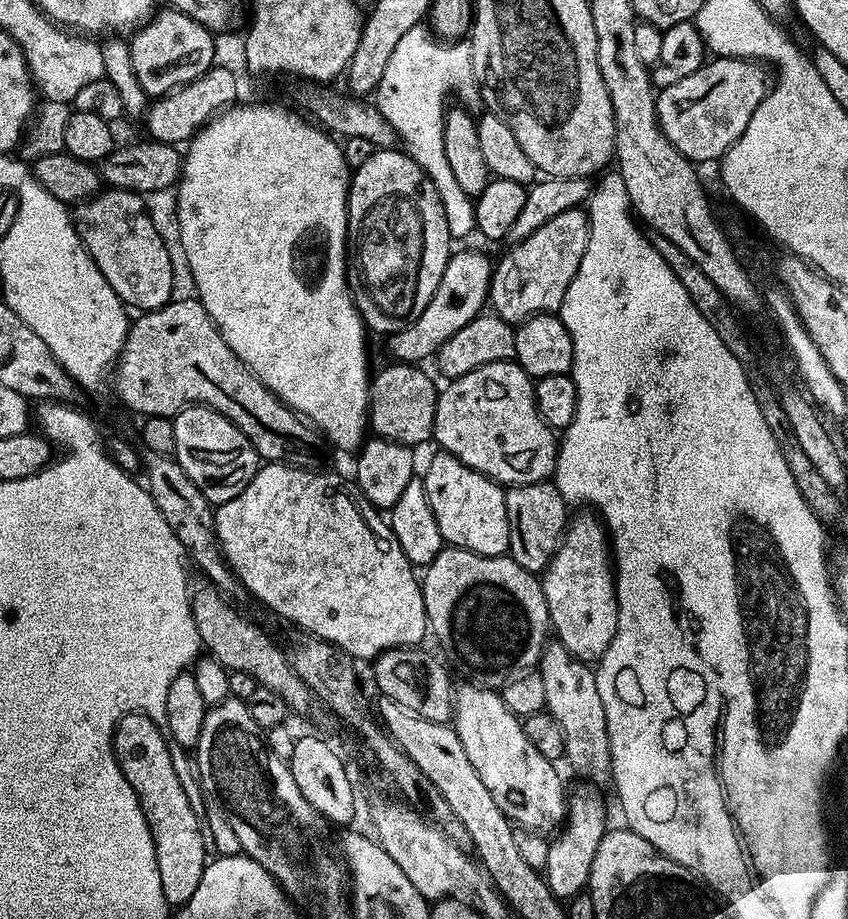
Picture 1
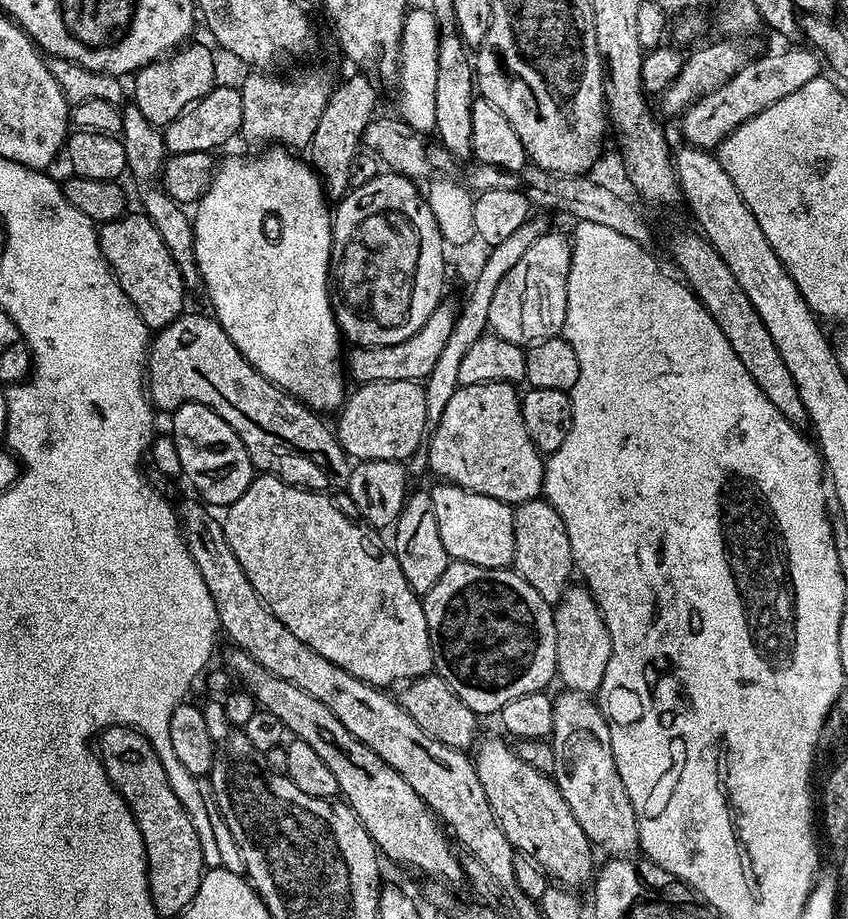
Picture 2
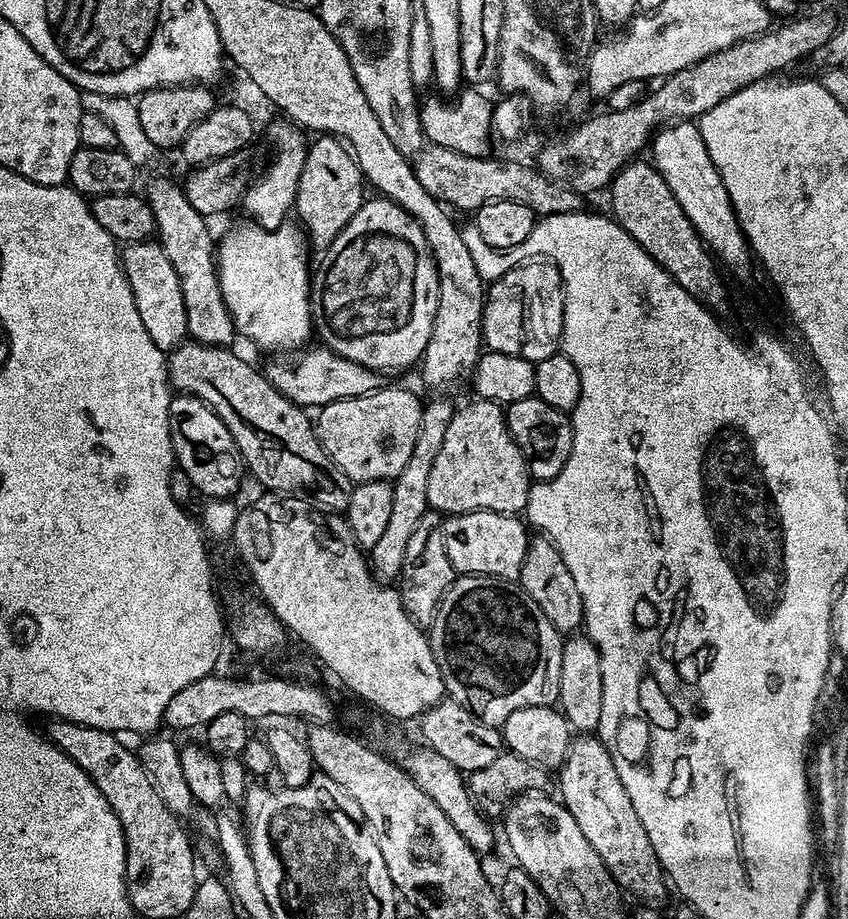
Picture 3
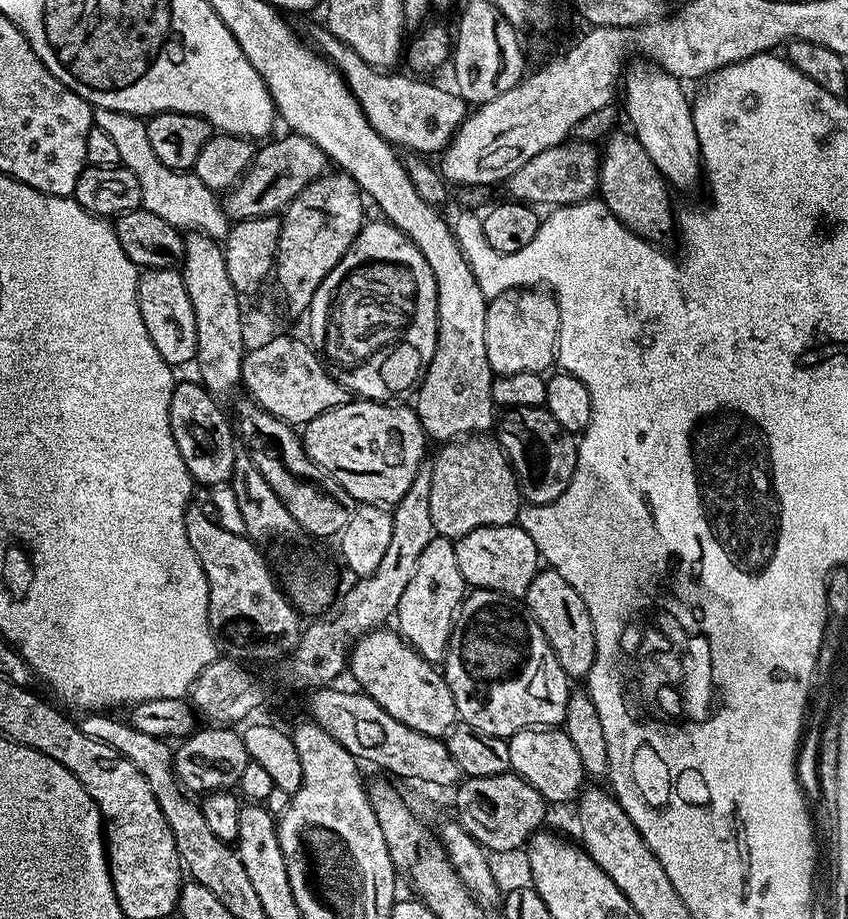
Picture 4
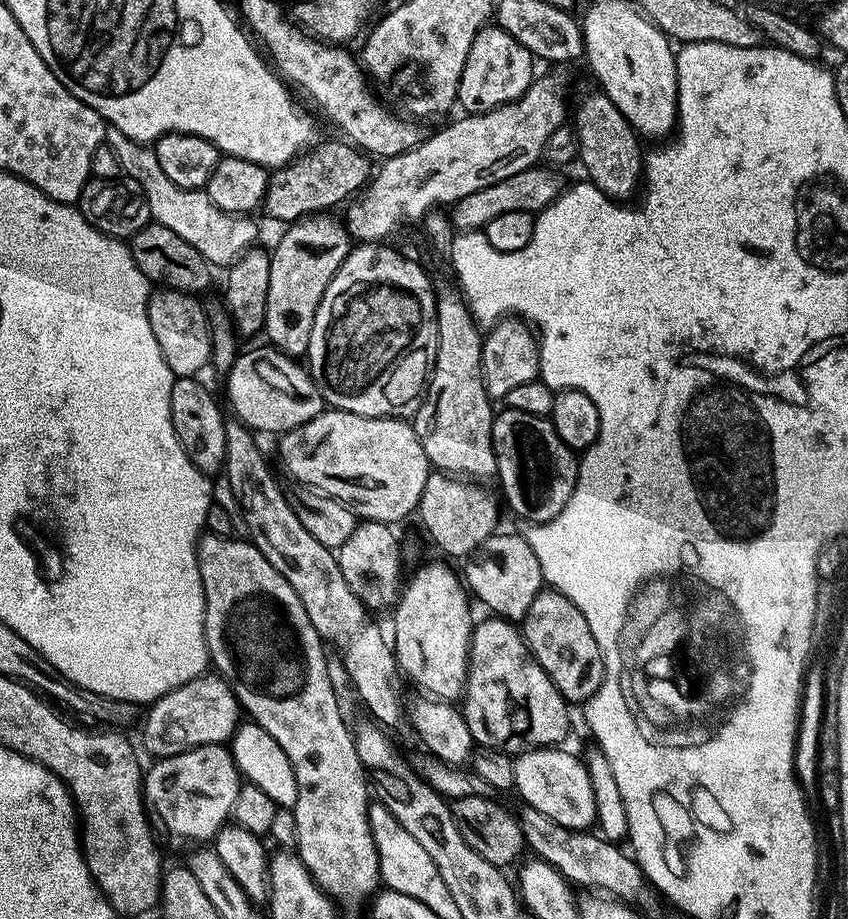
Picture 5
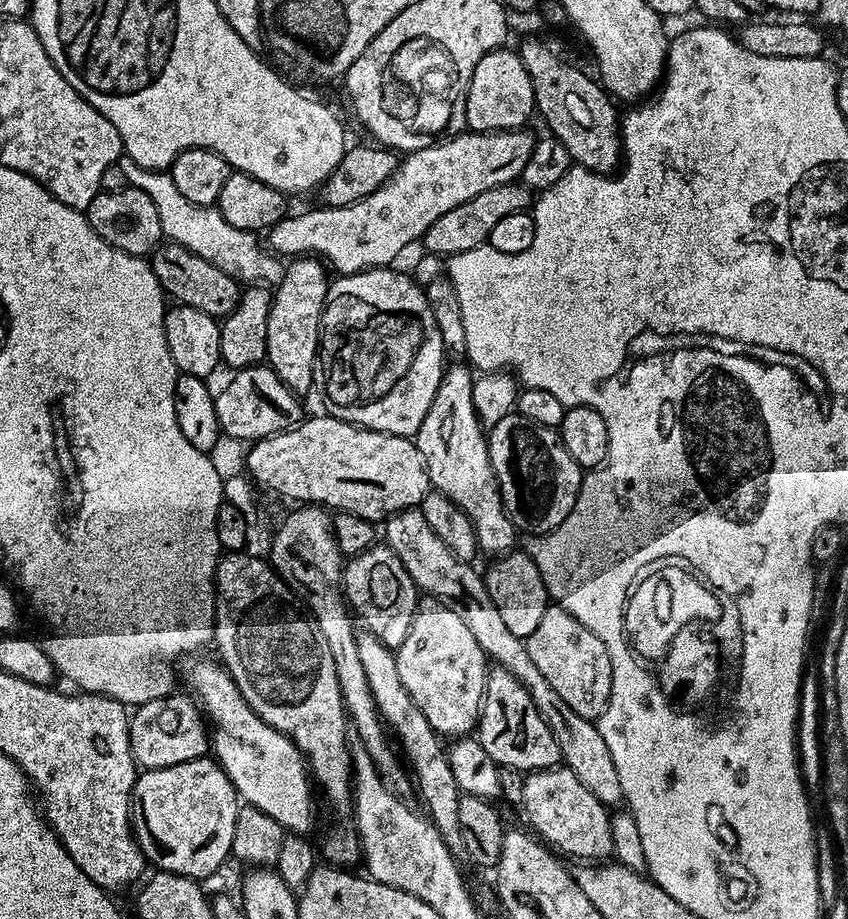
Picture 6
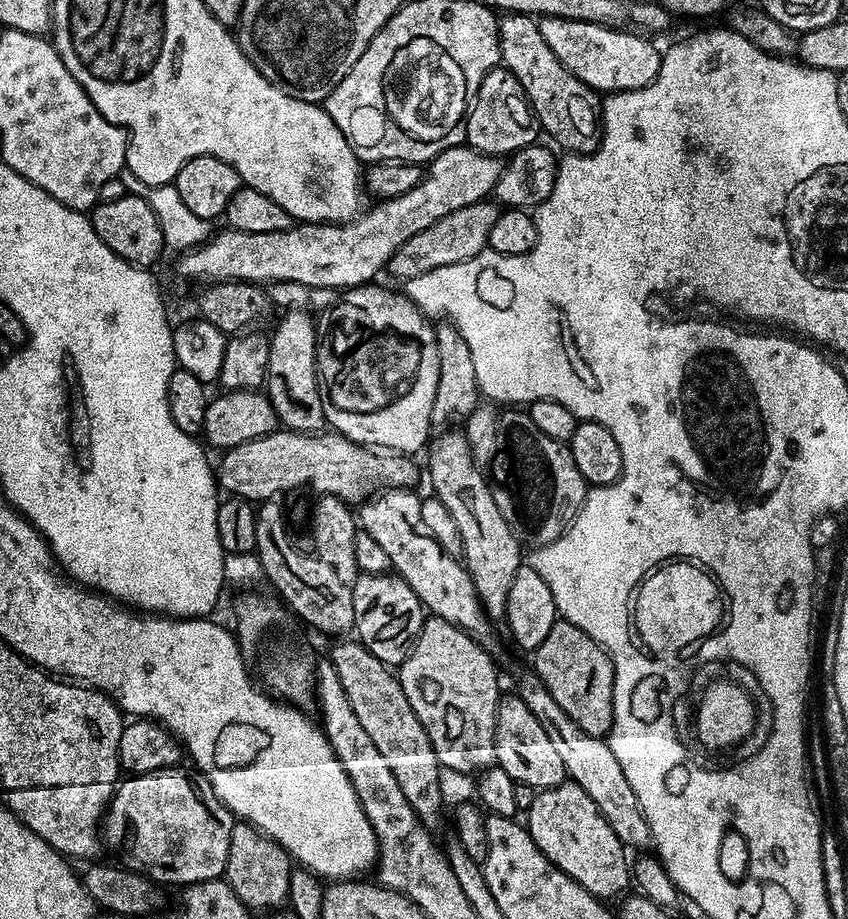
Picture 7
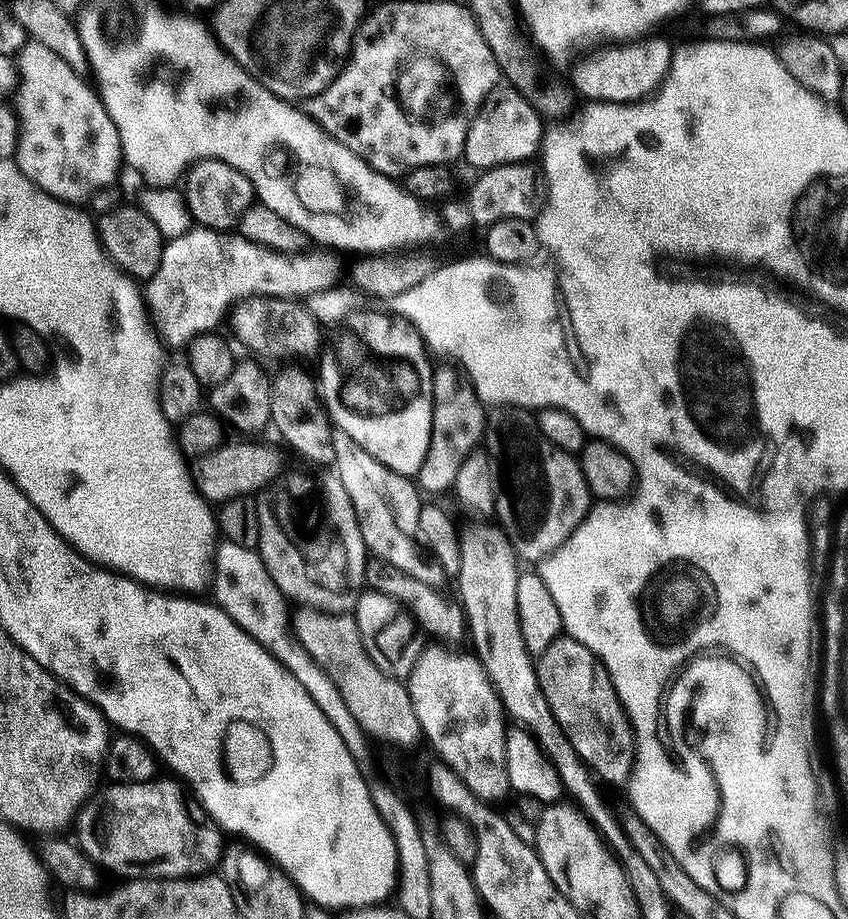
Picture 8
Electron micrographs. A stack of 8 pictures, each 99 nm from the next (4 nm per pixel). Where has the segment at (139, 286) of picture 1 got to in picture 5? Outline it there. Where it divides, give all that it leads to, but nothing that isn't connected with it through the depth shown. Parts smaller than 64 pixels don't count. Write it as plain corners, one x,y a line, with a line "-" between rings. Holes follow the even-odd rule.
165,287
156,290
148,297
148,317
150,330
154,330
154,338
158,338
158,346
162,350
162,358
166,366
170,366
173,377
195,377
205,367
209,367
212,358
212,330
210,316
199,304
197,297
190,292
180,292

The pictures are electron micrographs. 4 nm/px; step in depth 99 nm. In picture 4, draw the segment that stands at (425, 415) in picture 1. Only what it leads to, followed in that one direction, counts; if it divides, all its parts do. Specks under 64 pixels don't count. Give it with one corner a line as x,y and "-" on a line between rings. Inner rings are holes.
352,398
303,425
306,454
331,479
338,481
353,501
381,506
397,504
410,489
420,465
425,463
426,437
416,409
396,403
400,402

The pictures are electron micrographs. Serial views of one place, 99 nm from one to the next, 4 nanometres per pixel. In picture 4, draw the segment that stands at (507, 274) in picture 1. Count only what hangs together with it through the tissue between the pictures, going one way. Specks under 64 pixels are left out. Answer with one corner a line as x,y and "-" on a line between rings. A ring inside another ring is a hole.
543,287
509,288
488,300
486,358
496,376
523,372
547,373
556,359
556,339
559,333
560,311
556,297

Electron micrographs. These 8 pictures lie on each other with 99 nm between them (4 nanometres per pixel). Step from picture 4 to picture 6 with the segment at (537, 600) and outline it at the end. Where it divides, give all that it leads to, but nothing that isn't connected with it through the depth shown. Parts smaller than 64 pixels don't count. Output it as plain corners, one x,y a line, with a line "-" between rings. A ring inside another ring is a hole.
550,606
546,614
542,614
542,622
534,630
534,634
526,637
528,653
534,666
542,673
542,678
554,686
558,698
574,710
582,718
595,721
606,710
610,702
610,690
612,689
612,663
610,654
598,638
578,618
571,616
566,609
559,606

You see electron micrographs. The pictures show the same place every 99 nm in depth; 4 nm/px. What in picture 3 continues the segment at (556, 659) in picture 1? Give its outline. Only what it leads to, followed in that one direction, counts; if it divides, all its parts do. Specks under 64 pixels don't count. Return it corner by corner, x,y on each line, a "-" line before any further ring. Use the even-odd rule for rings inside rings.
580,734
573,739
564,763
558,769
560,775
559,799
565,808
574,814
574,822
586,834
586,842
598,850
598,858
610,870
610,874
625,893
633,892
640,902
656,902
664,896
666,873
660,867
660,861
654,854
654,846
650,846
650,837
646,834
646,826
642,826
642,818
638,818
638,810
634,810
634,802
630,802
630,794
626,794
626,786
622,786
622,778
618,778
618,766
614,766
614,758
610,758
610,750
596,734

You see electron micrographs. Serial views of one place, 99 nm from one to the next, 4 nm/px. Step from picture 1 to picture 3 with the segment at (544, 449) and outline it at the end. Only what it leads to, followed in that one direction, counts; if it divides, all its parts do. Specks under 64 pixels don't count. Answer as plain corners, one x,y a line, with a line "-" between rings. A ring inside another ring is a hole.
476,398
473,401
473,404
460,404
446,427
446,436
434,459
427,483
429,509
444,516
457,516
463,512
523,513
530,487
528,461
510,434
505,409
492,400

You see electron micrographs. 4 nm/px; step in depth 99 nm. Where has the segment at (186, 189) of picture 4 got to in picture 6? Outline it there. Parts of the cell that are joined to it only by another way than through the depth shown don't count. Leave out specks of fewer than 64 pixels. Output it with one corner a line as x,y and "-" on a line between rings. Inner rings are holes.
127,158
121,159
119,165
122,174
126,174
128,184
150,194
150,202
158,206
158,218
162,222
164,236
171,243
189,248
239,283
275,286
282,282
285,263
265,251
262,244
260,249
260,244
256,241
259,240
257,233
230,226
230,222
226,222
226,218
222,218
222,214
215,207
195,204
190,202
190,198
182,198
178,186
174,186
167,171
143,168

